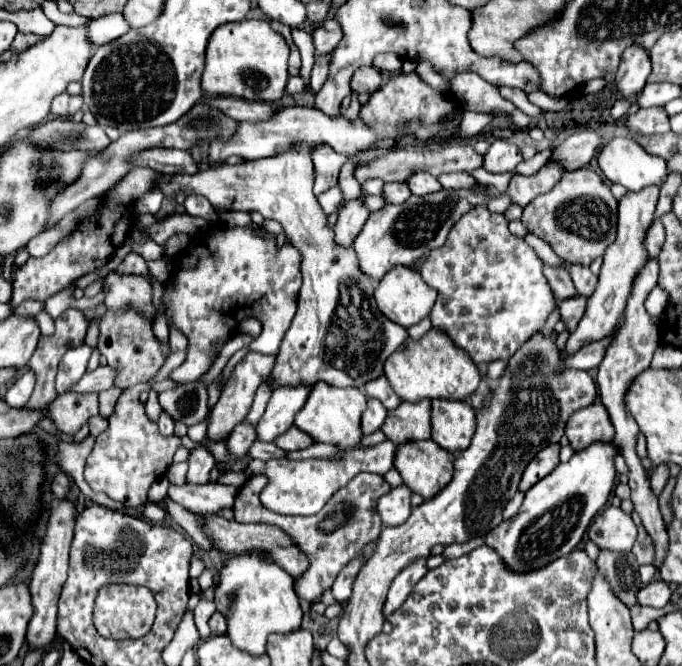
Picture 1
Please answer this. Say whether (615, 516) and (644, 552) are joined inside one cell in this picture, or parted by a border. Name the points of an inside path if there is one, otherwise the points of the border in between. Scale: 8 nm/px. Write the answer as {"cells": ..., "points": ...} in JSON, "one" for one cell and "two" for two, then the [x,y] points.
{"cells":"two","points":[[631,514],[632,520],[634,521],[634,524],[636,524],[637,526],[637,538],[635,539],[631,551]]}

